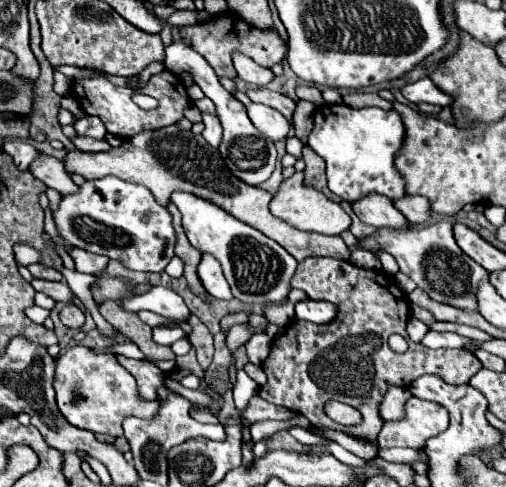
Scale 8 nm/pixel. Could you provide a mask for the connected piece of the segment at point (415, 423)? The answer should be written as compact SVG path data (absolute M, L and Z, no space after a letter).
M411 397L405 405L407 417L383 425L379 433L379 447L411 447L423 449L429 437L445 431L449 425L447 410L431 401Z

